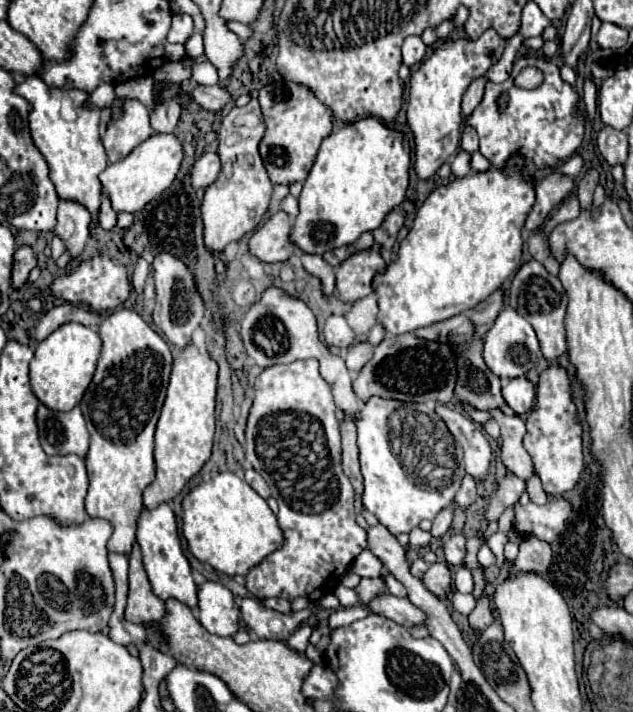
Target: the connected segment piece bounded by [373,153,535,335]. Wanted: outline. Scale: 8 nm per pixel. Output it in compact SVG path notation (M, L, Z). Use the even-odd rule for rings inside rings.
M513 153L507 163L505 163L505 169L487 169L487 171L479 171L479 173L473 173L473 175L467 175L467 177L461 177L461 179L453 179L451 183L447 185L441 185L437 187L427 199L425 203L421 205L421 209L417 211L417 217L413 221L413 227L409 231L409 235L401 241L401 247L399 247L399 259L395 263L391 263L387 267L385 273L379 273L375 277L375 283L373 283L373 289L377 291L379 295L379 321L385 325L385 329L391 333L391 335L401 335L401 333L407 333L407 331L415 331L420 327L427 327L431 323L437 323L437 321L445 321L465 309L471 309L475 307L477 303L481 303L483 299L487 299L497 287L503 285L503 281L521 265L521 247L523 247L523 239L521 239L521 229L523 229L523 223L531 211L535 203L535 181L533 177L527 175L527 167L525 167L525 159L523 155L519 153Z

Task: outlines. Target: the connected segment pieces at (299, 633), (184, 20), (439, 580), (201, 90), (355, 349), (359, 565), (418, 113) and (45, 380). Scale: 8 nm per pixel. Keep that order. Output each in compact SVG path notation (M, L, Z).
M301 625L291 637L289 637L289 641L287 641L287 645L291 647L291 649L295 649L295 651L299 651L299 653L303 653L305 649L307 649L307 645L309 645L309 637L311 637L311 627L309 625Z
M177 13L177 15L173 15L173 23L171 23L171 31L169 31L169 41L171 43L185 43L193 31L195 29L193 29L191 15Z
M433 563L423 575L423 585L439 599L445 599L451 595L451 571L445 563Z
M199 85L199 87L193 87L189 95L195 103L199 103L207 111L221 111L231 101L231 95L227 93L227 89L219 85L213 85L213 87Z
M369 341L355 343L355 345L347 351L347 355L345 355L347 369L349 369L351 373L359 373L359 371L365 367L365 363L371 359L371 355L373 355L373 345L371 345Z
M369 549L367 551L363 551L357 559L355 559L355 563L353 563L353 567L351 567L357 575L361 575L361 577L379 577L381 573L383 573L383 561L379 559L379 557L375 557Z
M487 29L479 39L445 39L433 53L421 63L421 67L409 79L409 105L407 105L407 123L415 135L415 171L421 179L435 175L435 171L459 149L461 141L461 99L475 77L487 75L489 67L495 65L505 51L505 39L499 37L495 29Z
M65 323L63 327L53 331L47 339L43 339L37 345L35 357L29 365L31 389L35 397L53 411L71 411L75 405L79 405L83 393L87 391L93 379L99 351L101 351L99 335L81 323Z

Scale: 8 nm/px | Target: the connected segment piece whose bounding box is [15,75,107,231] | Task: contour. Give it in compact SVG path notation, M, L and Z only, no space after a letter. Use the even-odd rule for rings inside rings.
M27 77L15 91L25 97L33 111L29 115L29 131L33 145L41 151L51 167L51 181L57 187L57 195L63 201L75 201L91 213L91 231L99 219L101 205L101 187L99 173L107 167L107 155L101 143L101 121L103 115L99 109L81 107L87 99L85 91L59 91L49 89L41 77Z

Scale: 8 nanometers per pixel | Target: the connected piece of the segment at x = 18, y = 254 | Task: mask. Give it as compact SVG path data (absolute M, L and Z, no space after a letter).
M19 245L15 251L15 263L13 263L13 287L19 289L27 277L29 271L37 265L37 253L31 249L31 245Z

